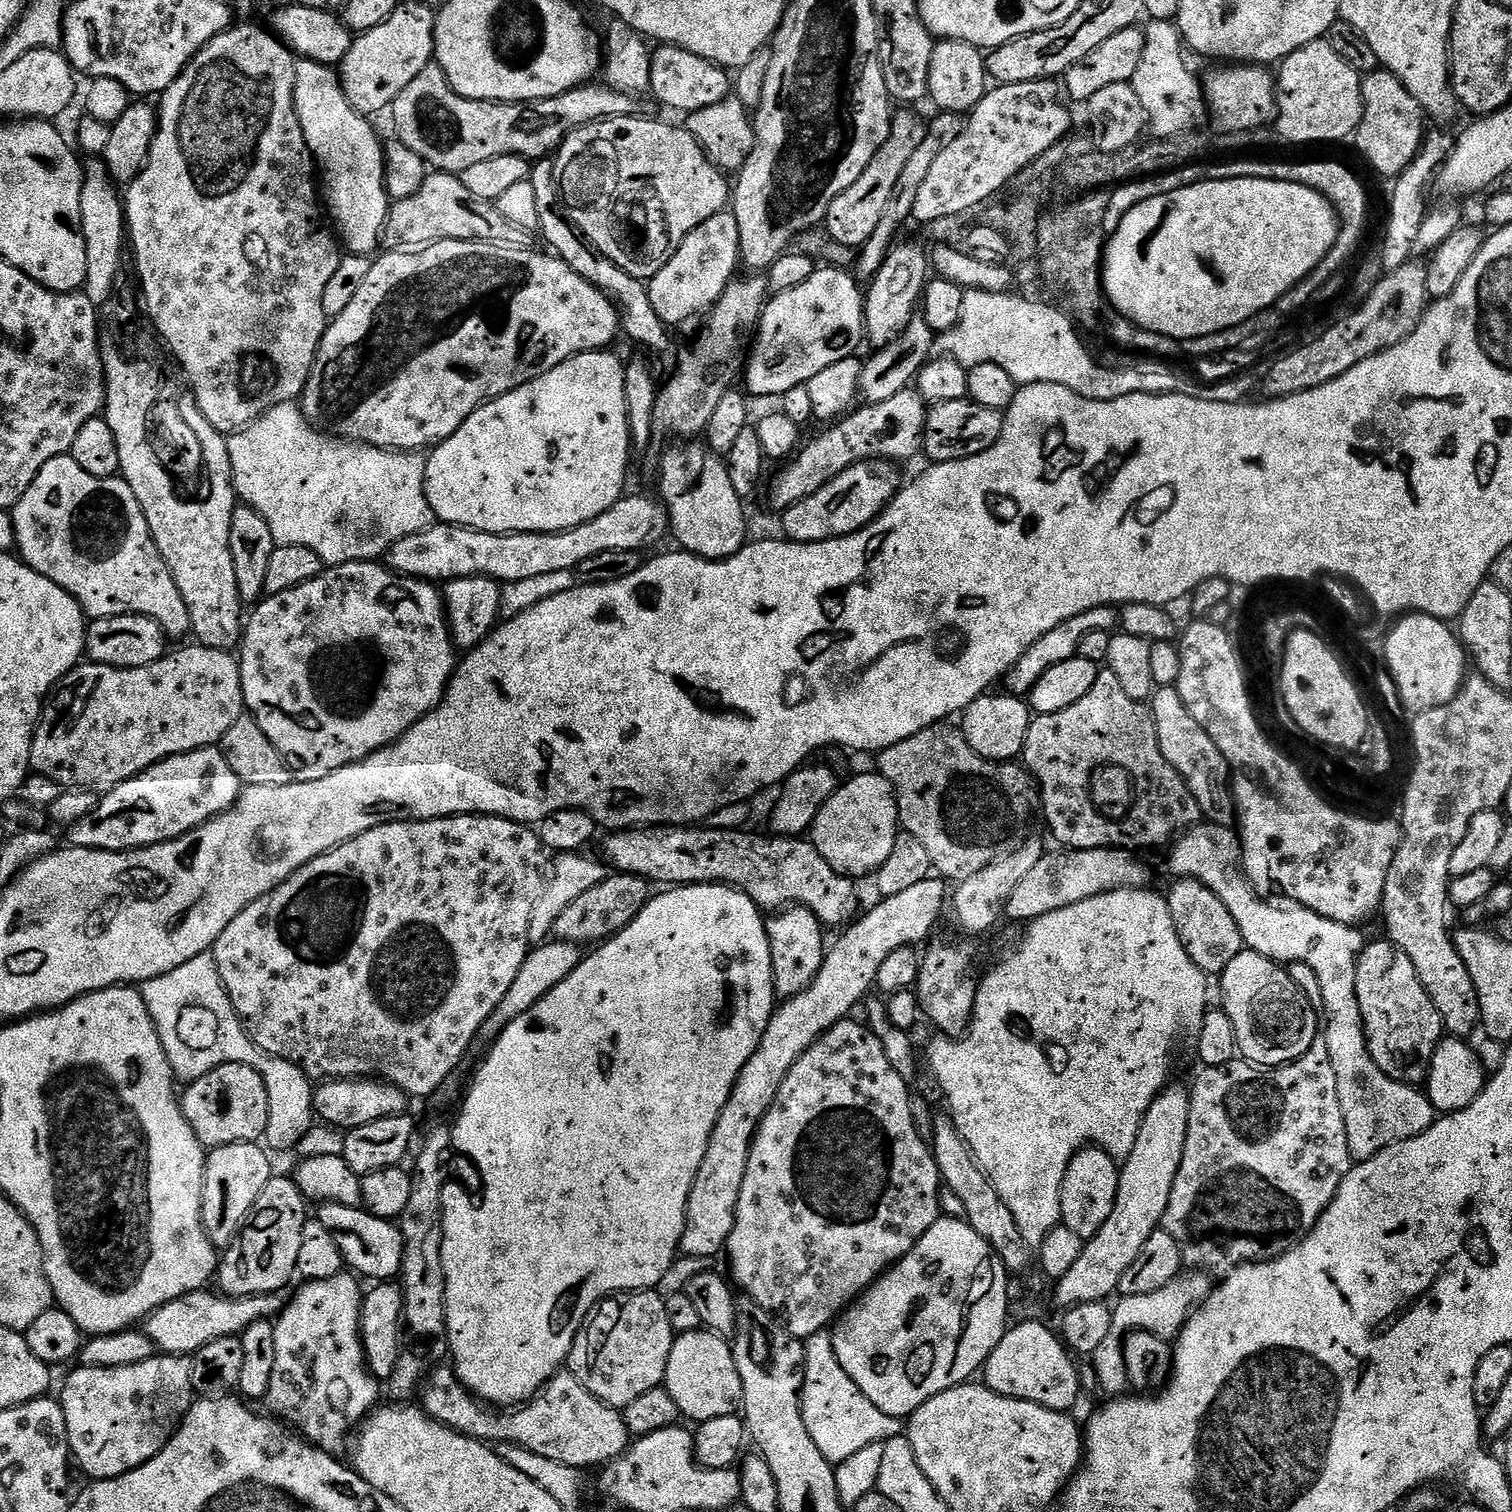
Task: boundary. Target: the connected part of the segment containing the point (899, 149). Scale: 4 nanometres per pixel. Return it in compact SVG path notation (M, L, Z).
M900 110L893 115L888 140L882 142L878 154L870 158L870 166L862 170L862 178L858 178L858 182L854 182L850 190L842 190L842 194L838 194L834 202L830 202L823 227L835 243L859 250L870 238L870 234L874 234L874 229L882 219L882 210L886 210L886 202L890 202L894 185L898 182L902 169L906 167L906 161L914 155L914 150L918 150L918 142L922 142L922 138L926 138L928 133L927 123L923 119L920 121L912 112L915 111Z

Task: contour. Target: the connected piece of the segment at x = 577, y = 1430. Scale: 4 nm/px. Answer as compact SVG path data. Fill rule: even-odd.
M441 1366L433 1370L422 1388L424 1404L422 1408L427 1415L431 1416L439 1424L447 1428L453 1428L472 1440L483 1440L498 1444L517 1444L534 1454L542 1454L559 1464L565 1464L571 1468L587 1470L587 1468L599 1469L607 1466L614 1460L619 1460L630 1447L628 1427L624 1421L623 1411L604 1404L590 1390L578 1382L578 1378L570 1370L561 1370L544 1385L543 1389L536 1393L527 1404L521 1404L515 1410L497 1410L482 1400L476 1399L467 1388L461 1384L455 1371L451 1367Z

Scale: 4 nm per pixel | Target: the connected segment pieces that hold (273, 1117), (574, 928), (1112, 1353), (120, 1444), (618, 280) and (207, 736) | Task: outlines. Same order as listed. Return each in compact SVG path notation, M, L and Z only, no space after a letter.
M211 951L190 958L190 962L170 970L170 974L147 980L139 985L138 991L150 1010L150 1018L158 1030L177 1081L197 1080L202 1078L202 1074L223 1064L249 1064L262 1074L272 1101L266 1133L267 1147L273 1153L292 1152L302 1142L303 1136L314 1126L313 1081L298 1066L266 1055L248 1037L240 1023L240 1015L226 994Z
M609 875L602 882L598 882L598 886L586 890L586 894L581 894L575 902L570 902L566 910L562 910L562 918L558 918L554 929L555 939L577 946L599 945L615 936L617 932L621 932L644 909L650 899L648 888L650 888L649 881L643 876Z
M1188 1270L1166 1286L1162 1286L1162 1290L1154 1290L1154 1294L1120 1296L1112 1308L1110 1334L1106 1334L1106 1339L1098 1345L1098 1350L1094 1350L1090 1357L1090 1367L1096 1372L1099 1391L1104 1391L1105 1397L1108 1398L1119 1398L1129 1391L1124 1361L1124 1337L1129 1332L1149 1332L1165 1342L1175 1341L1180 1331L1184 1329L1184 1323L1207 1300L1213 1287L1214 1280L1211 1275L1200 1270Z
M154 1354L146 1362L134 1366L117 1368L77 1367L77 1372L68 1376L64 1389L58 1393L60 1405L66 1414L68 1447L71 1455L80 1463L80 1468L93 1481L113 1480L146 1462L153 1460L163 1450L176 1429L184 1422L184 1415L191 1410L194 1403L192 1390L192 1360L188 1356L169 1356Z
M548 162L533 163L530 168L530 183L534 186L536 195L538 232L544 235L545 242L549 244L547 247L561 260L564 260L566 266L570 266L582 278L586 278L586 282L590 282L611 298L620 313L620 327L623 335L628 335L634 343L641 344L642 347L649 348L652 352L666 351L669 329L664 320L658 318L654 306L650 306L647 283L626 274L626 270L622 270L614 262L610 262L610 258L599 255L596 249L573 227L567 215L561 214L562 205L558 199L557 185L554 183L553 165Z
M180 648L177 652L169 651L161 660L150 666L141 668L111 668L105 664L91 662L81 663L79 666L66 673L57 682L47 697L46 703L40 713L40 723L36 726L36 733L32 736L32 762L31 767L37 773L54 782L58 782L64 790L87 790L97 794L109 792L117 788L122 782L134 778L138 773L147 768L153 768L158 762L162 762L171 756L181 756L183 752L197 752L200 748L210 748L219 745L220 739L238 722L240 716L245 715L244 695L242 694L242 678L240 677L239 659L231 651L223 648Z

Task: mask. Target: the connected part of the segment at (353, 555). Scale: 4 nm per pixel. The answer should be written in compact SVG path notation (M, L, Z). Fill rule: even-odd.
M295 403L279 404L255 422L227 437L232 484L247 507L266 518L276 545L306 546L325 565L383 557L394 542L432 527L432 507L424 493L425 457L420 452L398 452L357 444L325 434L308 423Z

